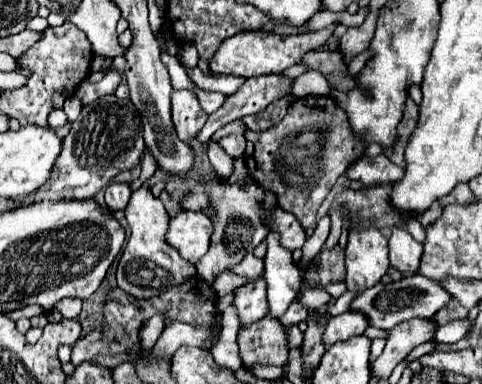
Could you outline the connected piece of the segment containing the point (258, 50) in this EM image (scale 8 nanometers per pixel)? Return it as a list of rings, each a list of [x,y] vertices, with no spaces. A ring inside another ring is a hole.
[[[337,22],[317,30],[317,32],[309,32],[309,34],[299,34],[295,38],[287,38],[287,36],[279,36],[275,32],[265,32],[265,30],[251,30],[251,32],[239,32],[235,36],[231,36],[229,40],[225,40],[219,50],[215,52],[213,60],[209,62],[209,68],[215,74],[235,74],[235,76],[261,76],[261,74],[273,74],[273,72],[283,72],[285,68],[299,64],[301,58],[309,52],[309,50],[317,50],[321,48],[331,36],[333,30],[337,28]]]

